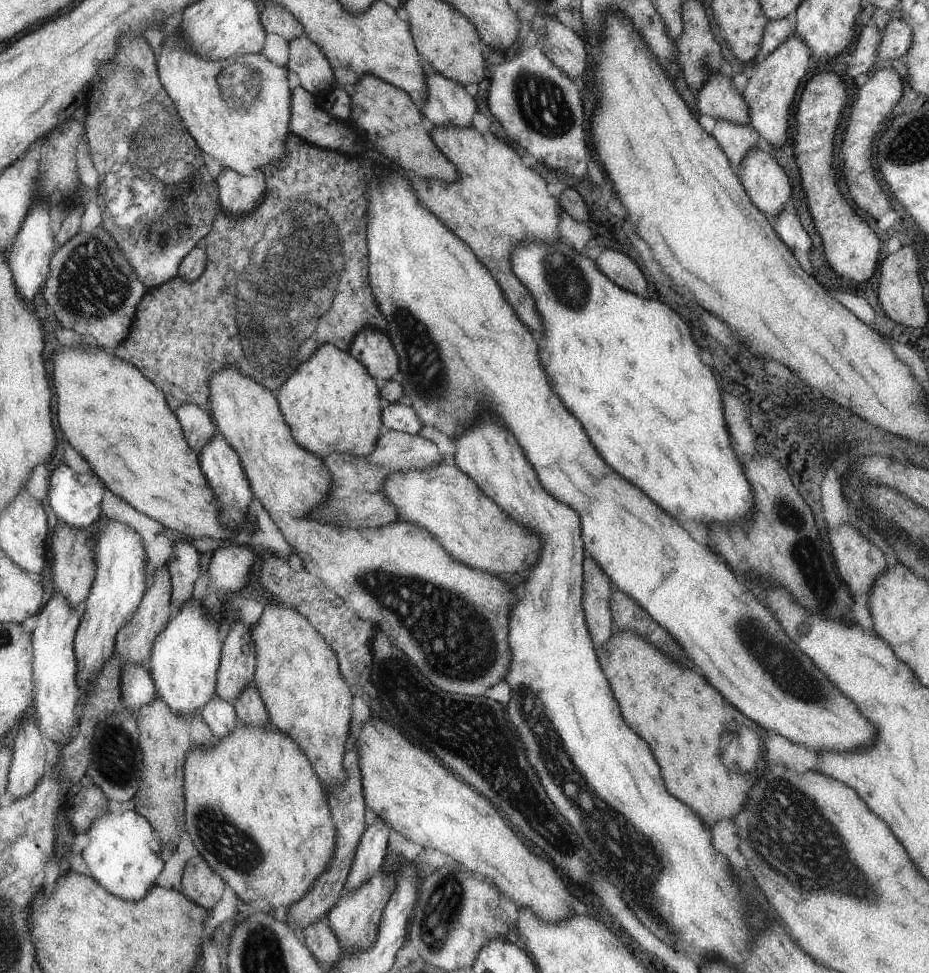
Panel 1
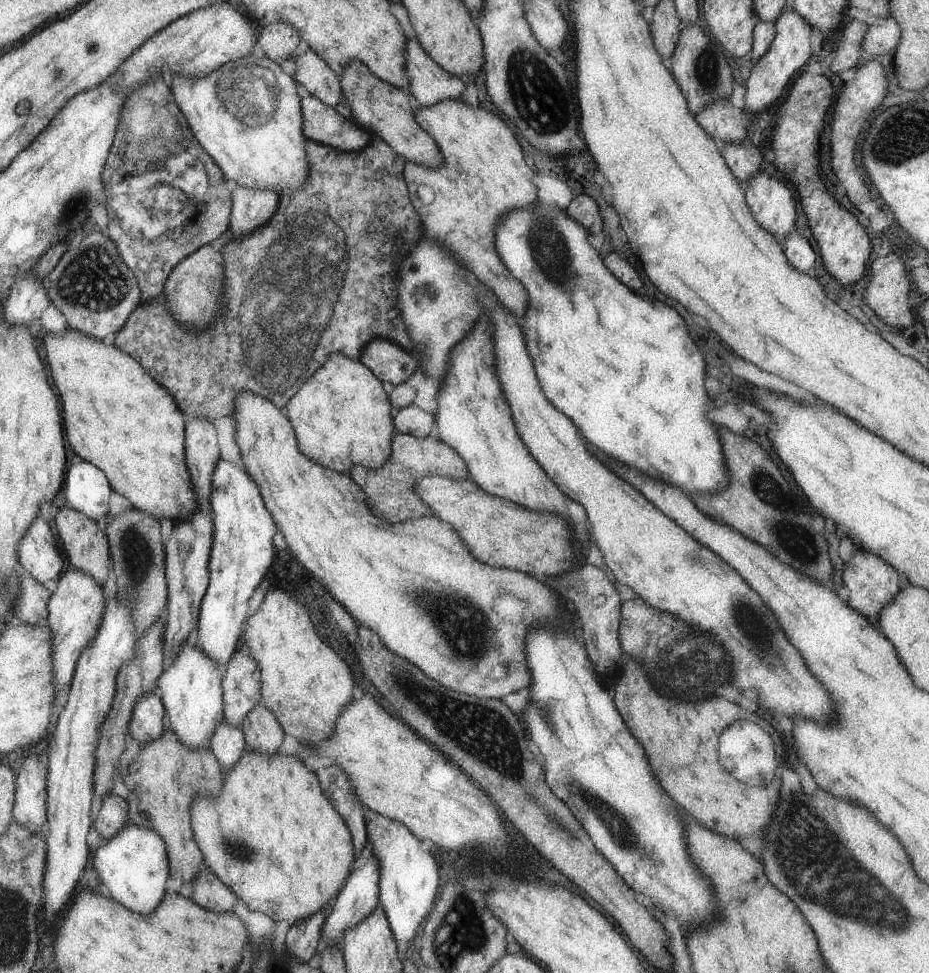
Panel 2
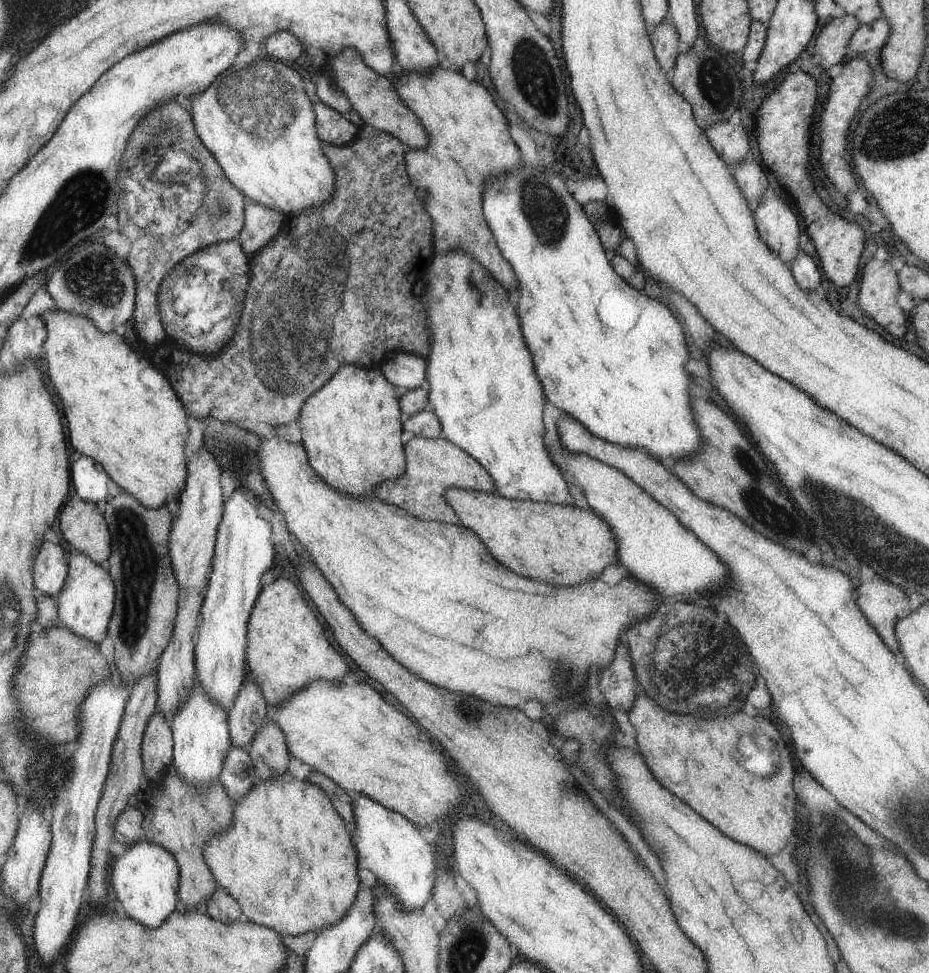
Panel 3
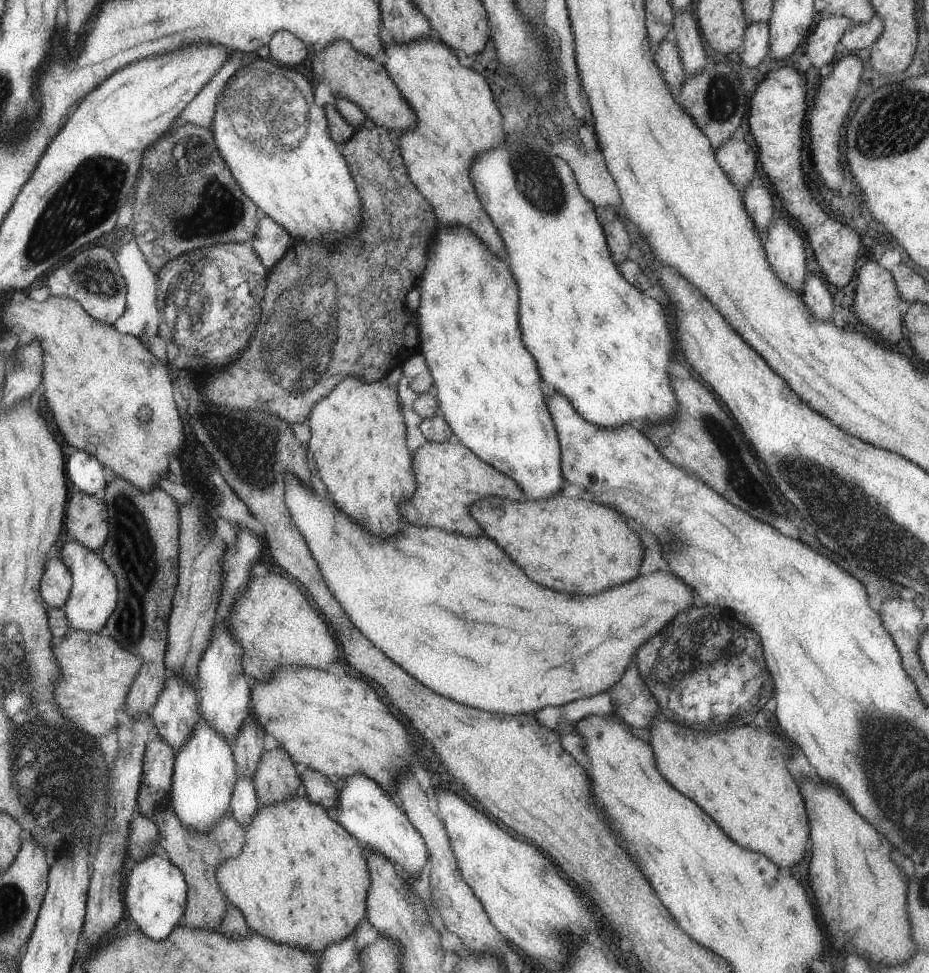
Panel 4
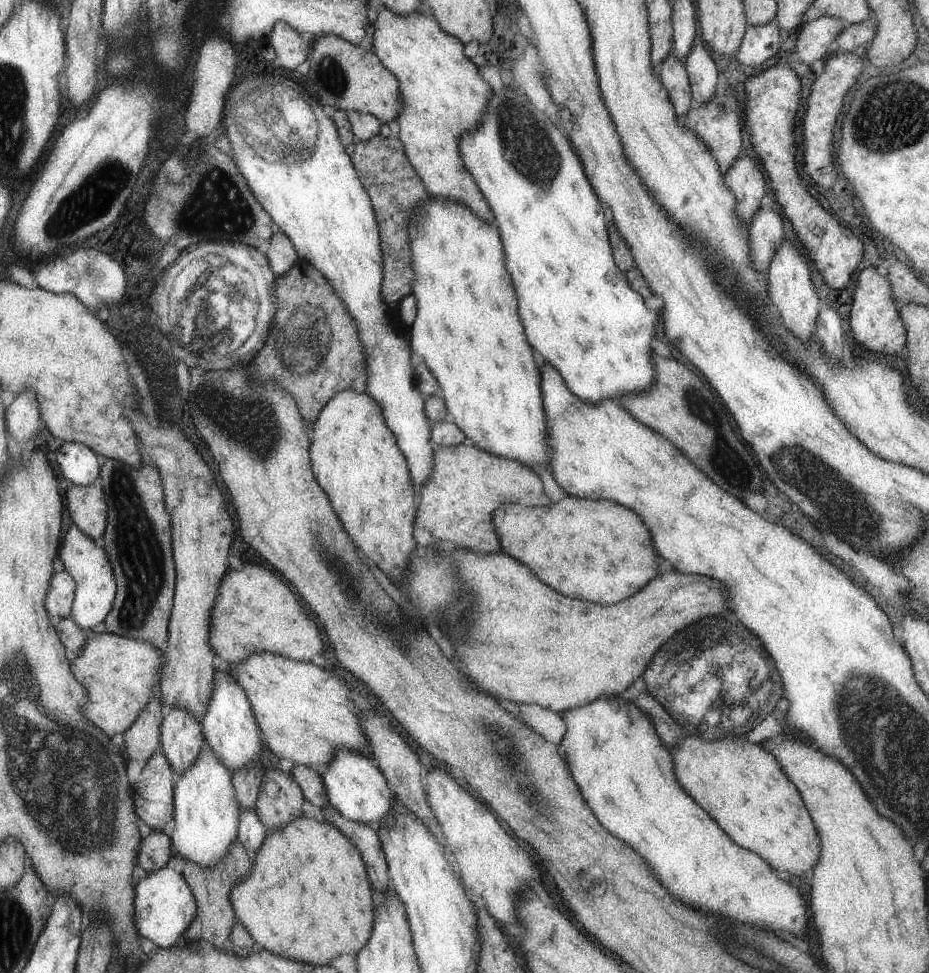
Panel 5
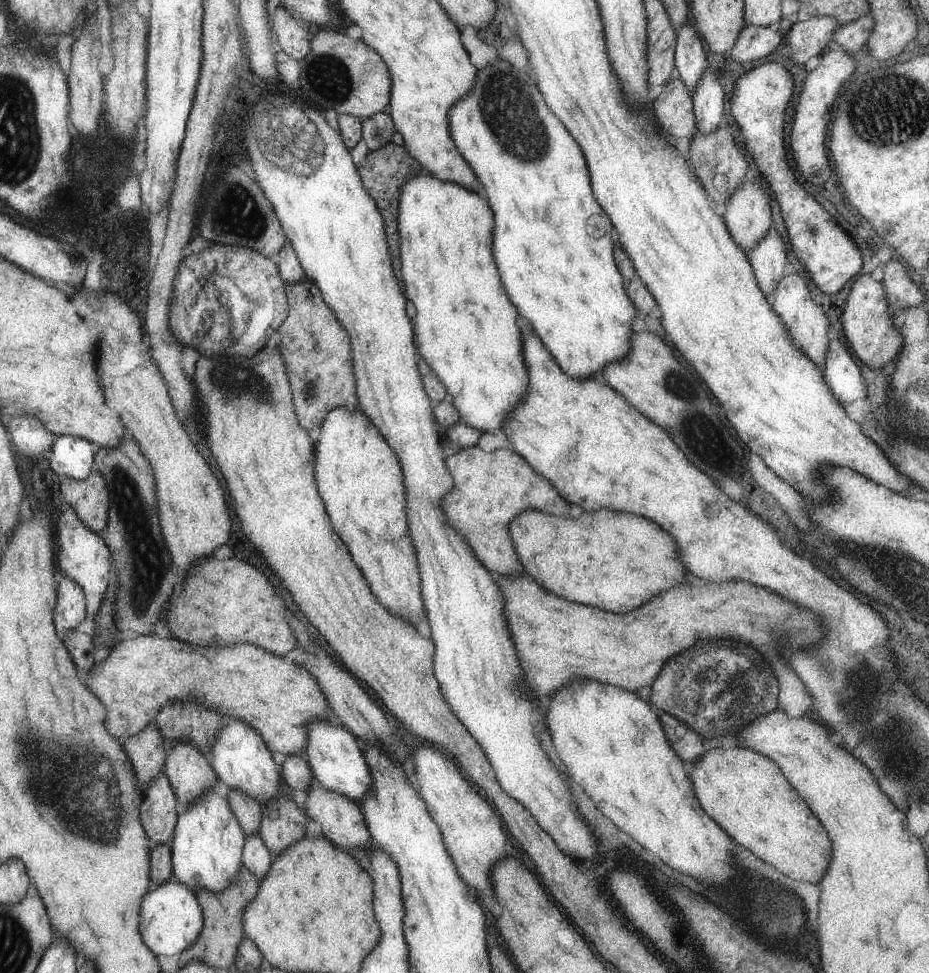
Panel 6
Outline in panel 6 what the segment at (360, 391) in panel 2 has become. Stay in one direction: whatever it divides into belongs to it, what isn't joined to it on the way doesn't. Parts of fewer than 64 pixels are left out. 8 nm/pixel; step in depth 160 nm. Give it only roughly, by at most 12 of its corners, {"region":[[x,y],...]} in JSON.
{"region":[[361,411],[320,427],[317,482],[370,590],[426,616],[400,460]]}

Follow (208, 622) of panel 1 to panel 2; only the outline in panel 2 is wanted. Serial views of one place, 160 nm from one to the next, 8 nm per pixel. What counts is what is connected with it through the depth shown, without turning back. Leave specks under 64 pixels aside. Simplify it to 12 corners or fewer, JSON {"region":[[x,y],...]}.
{"region":[[193,640],[158,677],[165,728],[210,748],[226,665]]}

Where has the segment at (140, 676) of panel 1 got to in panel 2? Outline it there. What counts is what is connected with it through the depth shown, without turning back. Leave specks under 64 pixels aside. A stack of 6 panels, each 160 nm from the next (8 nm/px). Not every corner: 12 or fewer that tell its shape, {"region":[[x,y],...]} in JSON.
{"region":[[147,693],[133,710],[139,748],[165,733],[165,705]]}

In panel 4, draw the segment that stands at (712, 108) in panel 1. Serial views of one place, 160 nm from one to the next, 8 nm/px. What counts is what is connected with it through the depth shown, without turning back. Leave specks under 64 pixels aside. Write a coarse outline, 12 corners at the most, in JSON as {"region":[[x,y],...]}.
{"region":[[728,139],[718,164],[741,194],[757,179],[746,142]]}

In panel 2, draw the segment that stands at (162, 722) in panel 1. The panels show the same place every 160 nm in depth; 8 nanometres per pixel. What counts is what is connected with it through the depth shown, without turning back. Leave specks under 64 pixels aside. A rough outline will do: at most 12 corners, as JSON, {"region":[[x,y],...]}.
{"region":[[218,723],[210,748],[172,729],[126,767],[129,822],[165,841],[170,877],[205,863],[193,837],[198,795],[219,796],[247,750]]}

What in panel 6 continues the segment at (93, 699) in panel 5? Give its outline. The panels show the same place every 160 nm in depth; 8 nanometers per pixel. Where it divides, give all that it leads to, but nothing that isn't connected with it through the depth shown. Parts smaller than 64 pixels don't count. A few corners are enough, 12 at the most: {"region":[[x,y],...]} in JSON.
{"region":[[126,638],[90,670],[115,738],[192,698],[270,750],[333,707],[304,666],[250,644]]}

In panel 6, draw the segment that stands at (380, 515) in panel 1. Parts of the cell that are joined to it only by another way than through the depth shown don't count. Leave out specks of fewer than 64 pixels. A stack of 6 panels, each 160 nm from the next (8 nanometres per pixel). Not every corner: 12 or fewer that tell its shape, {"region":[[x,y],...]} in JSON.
{"region":[[458,422],[443,446],[446,522],[500,576],[522,572],[510,522],[570,504],[515,450]]}

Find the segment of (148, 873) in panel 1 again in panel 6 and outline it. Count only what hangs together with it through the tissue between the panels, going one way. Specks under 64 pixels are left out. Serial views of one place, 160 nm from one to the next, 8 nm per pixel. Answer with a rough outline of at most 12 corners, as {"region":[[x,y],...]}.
{"region":[[173,878],[142,898],[156,956],[185,953],[204,929],[196,892]]}

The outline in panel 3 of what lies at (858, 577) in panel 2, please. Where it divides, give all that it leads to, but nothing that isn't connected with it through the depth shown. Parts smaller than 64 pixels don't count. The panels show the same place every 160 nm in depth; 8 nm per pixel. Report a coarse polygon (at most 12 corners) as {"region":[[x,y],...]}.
{"region":[[875,578],[856,590],[858,606],[890,650],[895,622],[912,612],[909,594]]}

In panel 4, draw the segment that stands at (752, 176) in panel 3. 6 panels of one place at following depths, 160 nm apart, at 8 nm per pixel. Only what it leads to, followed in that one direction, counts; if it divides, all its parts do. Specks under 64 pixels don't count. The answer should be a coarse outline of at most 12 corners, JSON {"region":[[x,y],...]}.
{"region":[[758,179],[742,193],[760,235],[774,217],[774,198]]}

